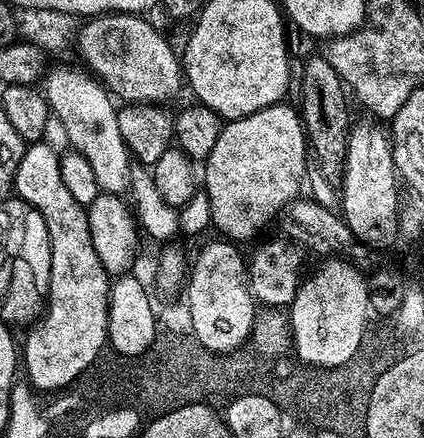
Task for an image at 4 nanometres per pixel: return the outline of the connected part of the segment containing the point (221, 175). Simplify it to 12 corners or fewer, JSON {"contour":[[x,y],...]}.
{"contour":[[288,103],[227,122],[202,165],[236,243],[301,196],[310,157]]}

